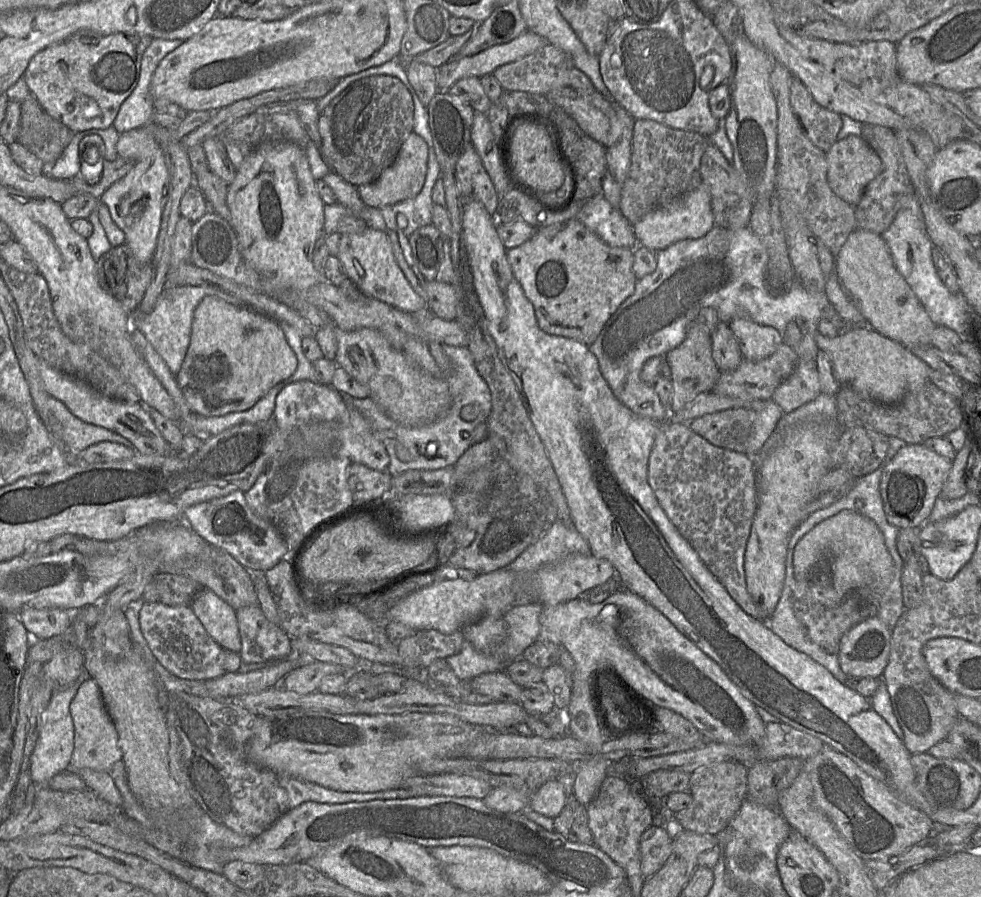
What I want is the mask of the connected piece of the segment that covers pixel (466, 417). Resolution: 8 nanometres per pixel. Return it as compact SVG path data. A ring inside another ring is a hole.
M410 337L402 350L413 365L447 381L452 404L448 414L439 421L419 427L407 427L388 417L372 398L354 398L340 392L349 408L357 410L366 419L373 435L383 443L390 458L386 471L391 476L397 476L407 470L437 470L454 465L470 446L476 444L473 442L473 430L485 422L491 412L489 387L478 373L469 348L442 344L442 349L450 359L449 372L444 372L438 367L431 355L428 342L423 338ZM462 431L469 432L469 437L463 438Z

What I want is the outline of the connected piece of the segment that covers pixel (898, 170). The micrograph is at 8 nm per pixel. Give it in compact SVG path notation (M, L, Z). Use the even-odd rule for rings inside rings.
M863 124L862 137L881 158L882 171L867 185L860 203L855 207L856 225L857 229L882 235L902 206L912 201L915 189L894 130L880 125Z

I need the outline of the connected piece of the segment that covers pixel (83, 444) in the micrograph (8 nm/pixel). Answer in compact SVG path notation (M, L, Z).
M48 396L47 406L60 424L59 439L77 453L99 442L115 442L133 449L134 444L104 427L87 423L70 412L60 400Z

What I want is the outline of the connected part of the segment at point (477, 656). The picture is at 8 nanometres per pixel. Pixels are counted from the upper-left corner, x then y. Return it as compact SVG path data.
M528 603L511 608L504 615L507 623L507 636L501 644L490 652L481 652L476 650L470 642L464 640L460 652L447 657L446 662L461 681L470 681L483 673L505 671L514 660L522 658L522 654L527 647L538 640L541 632L539 617L543 608L542 603Z

